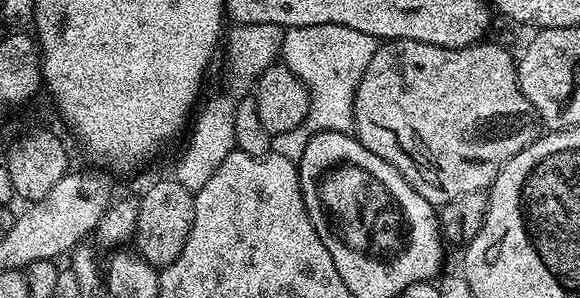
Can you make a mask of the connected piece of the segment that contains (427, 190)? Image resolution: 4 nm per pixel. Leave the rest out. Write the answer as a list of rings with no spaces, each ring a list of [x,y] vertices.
[[[387,40],[379,43],[376,54],[372,54],[372,62],[368,62],[368,70],[364,70],[360,78],[360,86],[354,95],[353,135],[365,148],[372,150],[372,154],[384,158],[384,162],[393,166],[432,205],[441,206],[460,194],[489,189],[494,179],[498,177],[499,170],[539,135],[540,124],[534,115],[534,107],[528,102],[528,98],[524,98],[518,85],[515,57],[513,55],[510,57],[508,49],[490,43],[479,42],[467,48],[441,48],[415,40]]]

